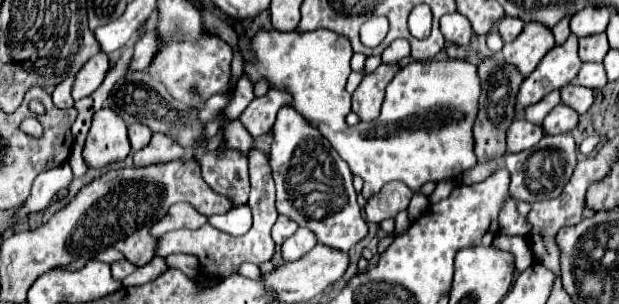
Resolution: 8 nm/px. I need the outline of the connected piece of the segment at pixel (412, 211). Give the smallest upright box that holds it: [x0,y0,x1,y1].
[408,193,428,221]

